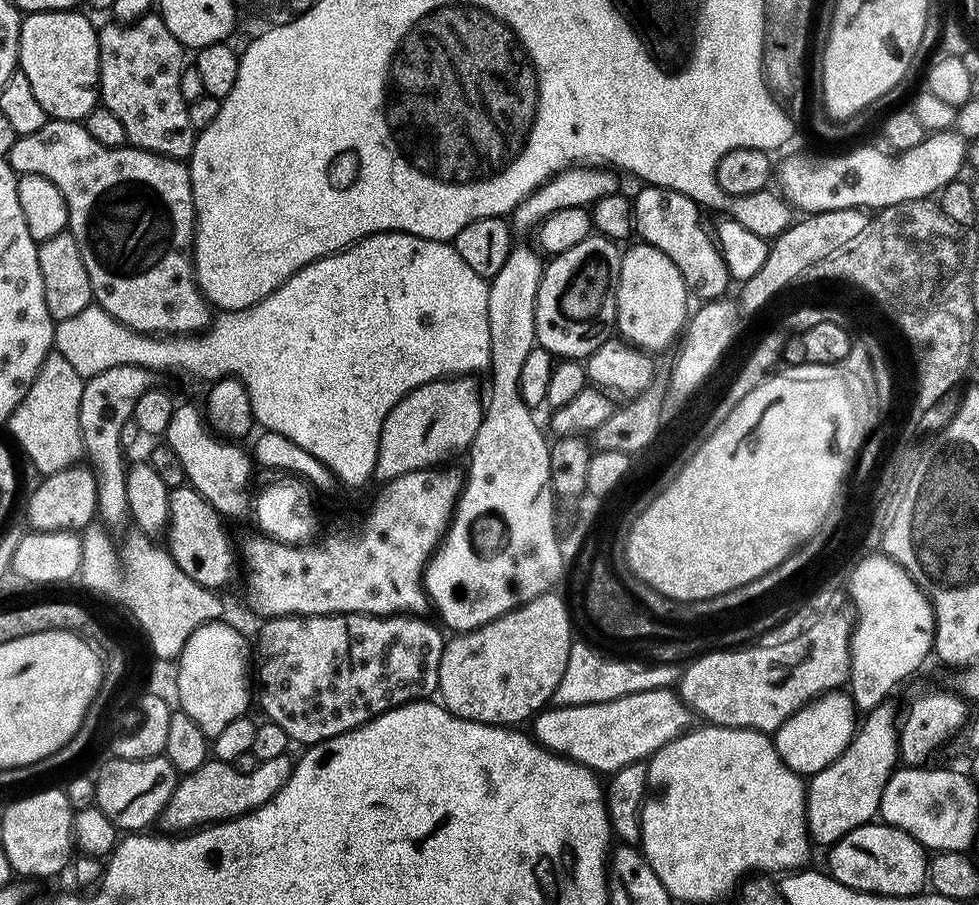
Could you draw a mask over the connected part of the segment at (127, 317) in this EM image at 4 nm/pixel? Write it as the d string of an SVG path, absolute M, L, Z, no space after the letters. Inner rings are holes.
M53 119L38 134L30 134L17 139L14 150L6 157L15 172L21 177L26 175L40 175L49 179L65 198L68 207L68 228L72 237L78 242L78 250L82 250L82 258L86 262L86 270L90 273L92 299L106 314L110 314L124 327L134 332L141 332L146 336L157 337L161 334L197 335L204 334L214 324L214 309L207 298L200 292L196 284L196 265L194 263L194 249L196 247L196 203L192 189L192 170L183 160L171 160L165 156L155 156L146 150L138 150L131 146L122 148L107 148L87 132L83 123Z

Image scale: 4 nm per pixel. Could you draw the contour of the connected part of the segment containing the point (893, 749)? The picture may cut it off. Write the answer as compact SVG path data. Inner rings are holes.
M888 702L879 704L867 713L859 725L856 739L842 754L842 758L838 758L834 766L822 770L822 774L811 777L807 785L808 831L817 849L835 849L842 838L873 823L881 815L883 791L901 763L898 716L896 720L896 712L890 705Z

